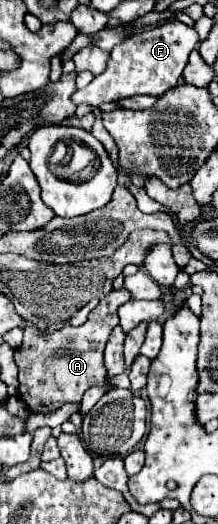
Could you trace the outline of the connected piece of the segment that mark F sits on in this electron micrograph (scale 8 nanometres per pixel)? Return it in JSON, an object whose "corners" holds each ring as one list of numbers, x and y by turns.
{"corners":[[165,19,163,23,151,27,145,27,141,33,135,33,131,37,127,37,125,41,121,41,117,47,113,47,107,69,101,75,95,75,95,79,85,87,73,93,73,103,75,105,91,105,91,107,99,107,103,103,109,101,117,101,117,99,125,99,125,97,133,97,133,95,155,95,161,97,165,95,169,89,173,89,185,69,187,57,189,53,199,45,199,35,195,31,195,27,189,27,177,19]]}

